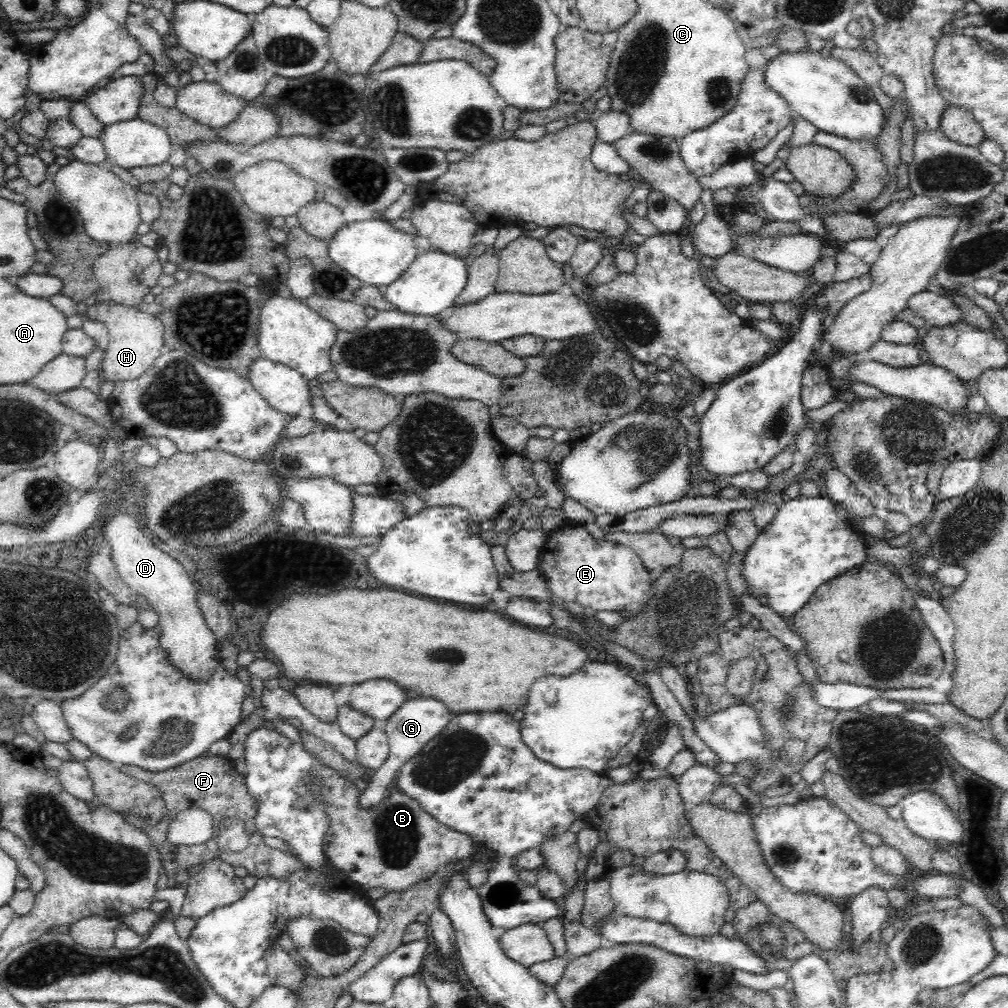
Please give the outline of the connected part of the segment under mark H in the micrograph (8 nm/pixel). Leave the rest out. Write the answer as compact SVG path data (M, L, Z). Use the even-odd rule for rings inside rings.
M108 300L106 303L87 307L84 319L102 322L108 328L108 344L99 368L101 382L110 381L116 384L128 379L137 379L153 366L164 349L162 322L136 307L122 306Z

